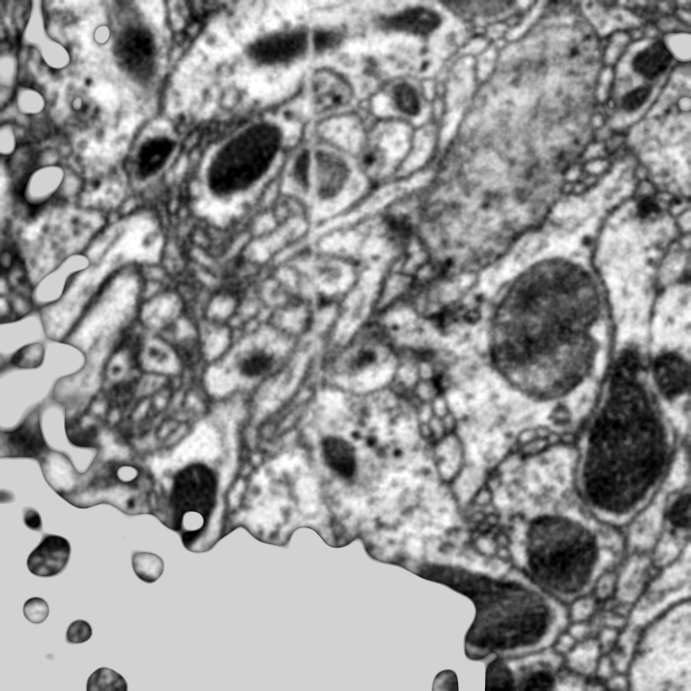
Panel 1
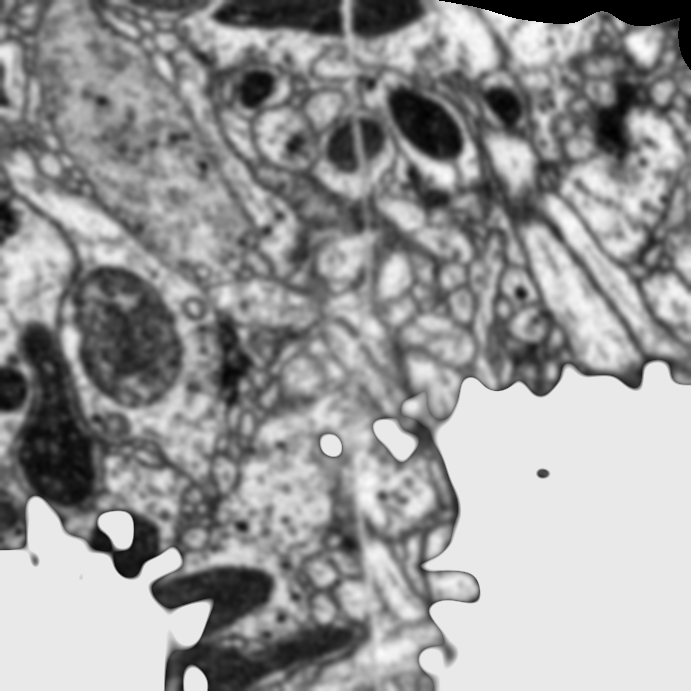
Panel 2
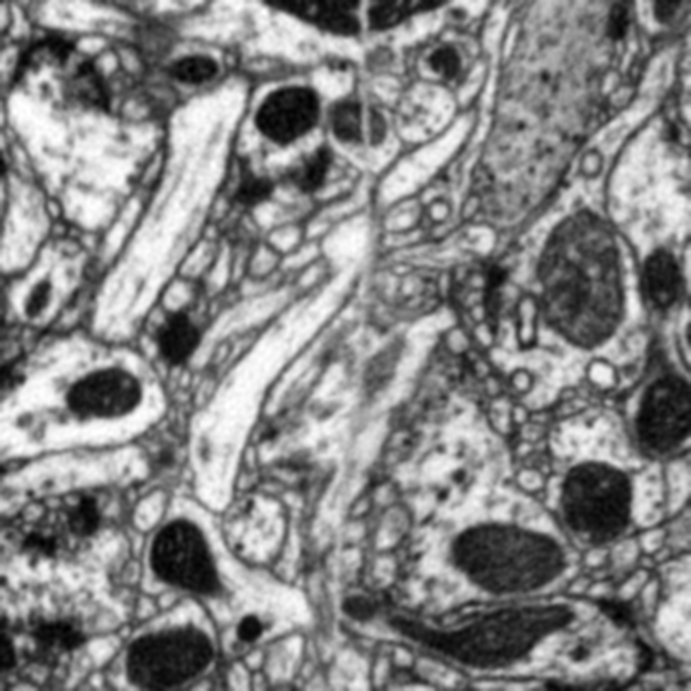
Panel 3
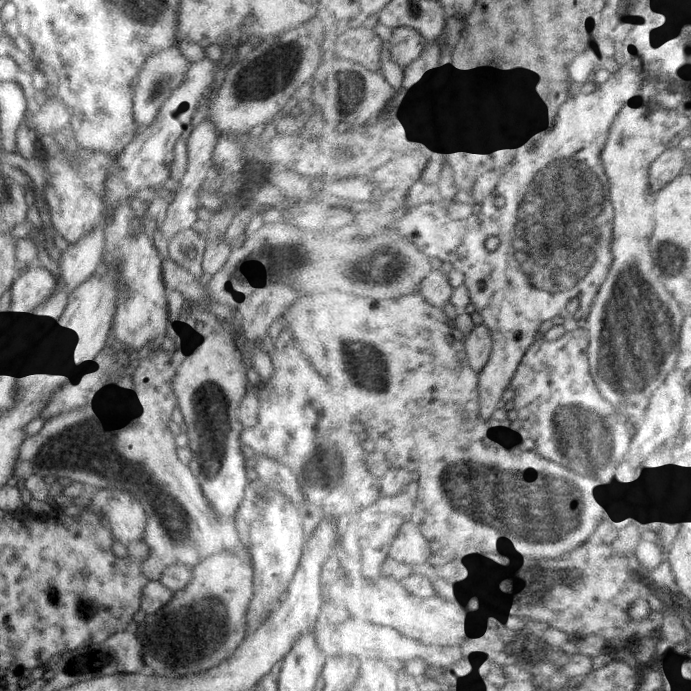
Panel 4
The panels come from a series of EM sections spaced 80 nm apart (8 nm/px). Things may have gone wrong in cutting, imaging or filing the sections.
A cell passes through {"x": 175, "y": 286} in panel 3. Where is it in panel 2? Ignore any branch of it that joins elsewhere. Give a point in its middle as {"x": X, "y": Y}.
{"x": 530, "y": 324}

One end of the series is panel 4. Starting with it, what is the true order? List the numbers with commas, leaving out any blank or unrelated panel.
4, 1, 2, 3

